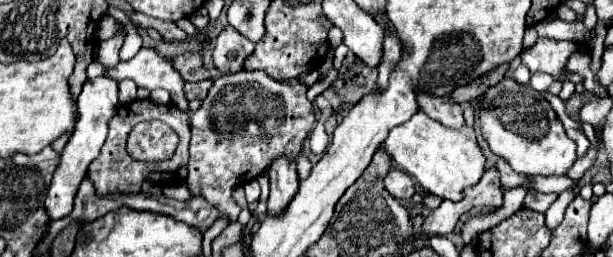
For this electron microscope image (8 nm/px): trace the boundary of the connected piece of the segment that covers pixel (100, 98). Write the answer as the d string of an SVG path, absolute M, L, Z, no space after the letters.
M101 75L101 77L85 81L85 85L83 85L83 89L77 97L79 121L75 125L75 131L73 131L71 139L67 141L67 145L61 153L61 163L59 163L55 175L53 175L53 181L49 185L47 199L45 199L45 207L47 207L47 213L49 213L51 219L61 219L61 217L67 217L71 213L75 193L77 193L81 181L87 175L87 167L101 153L101 147L107 139L109 121L111 121L117 105L119 105L119 95L117 95L117 81L115 79L111 79L107 75Z

